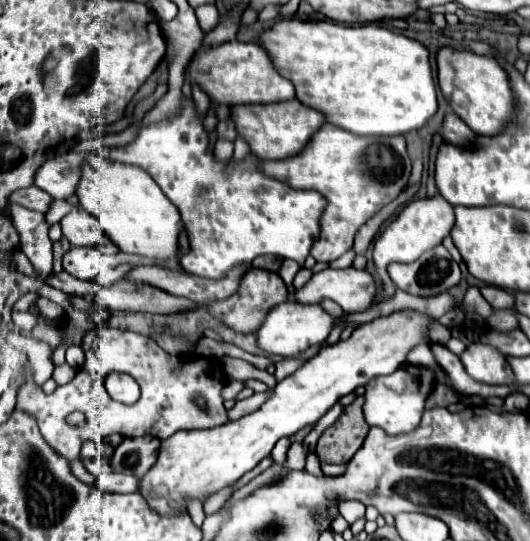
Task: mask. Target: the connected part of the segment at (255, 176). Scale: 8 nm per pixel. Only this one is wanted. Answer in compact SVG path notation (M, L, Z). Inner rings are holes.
M183 97L183 107L177 117L141 127L133 143L119 149L103 149L103 155L115 161L143 167L157 181L157 185L163 189L169 201L177 205L183 227L189 233L191 241L191 251L179 261L185 271L209 279L221 279L229 269L233 269L235 265L249 265L257 255L277 255L293 259L303 267L305 257L309 255L313 239L317 237L319 231L319 217L325 207L325 199L317 191L291 189L287 183L265 177L257 169L255 155L249 155L239 165L229 165L229 163L217 163L207 147L209 147L207 131L195 111L195 103Z

